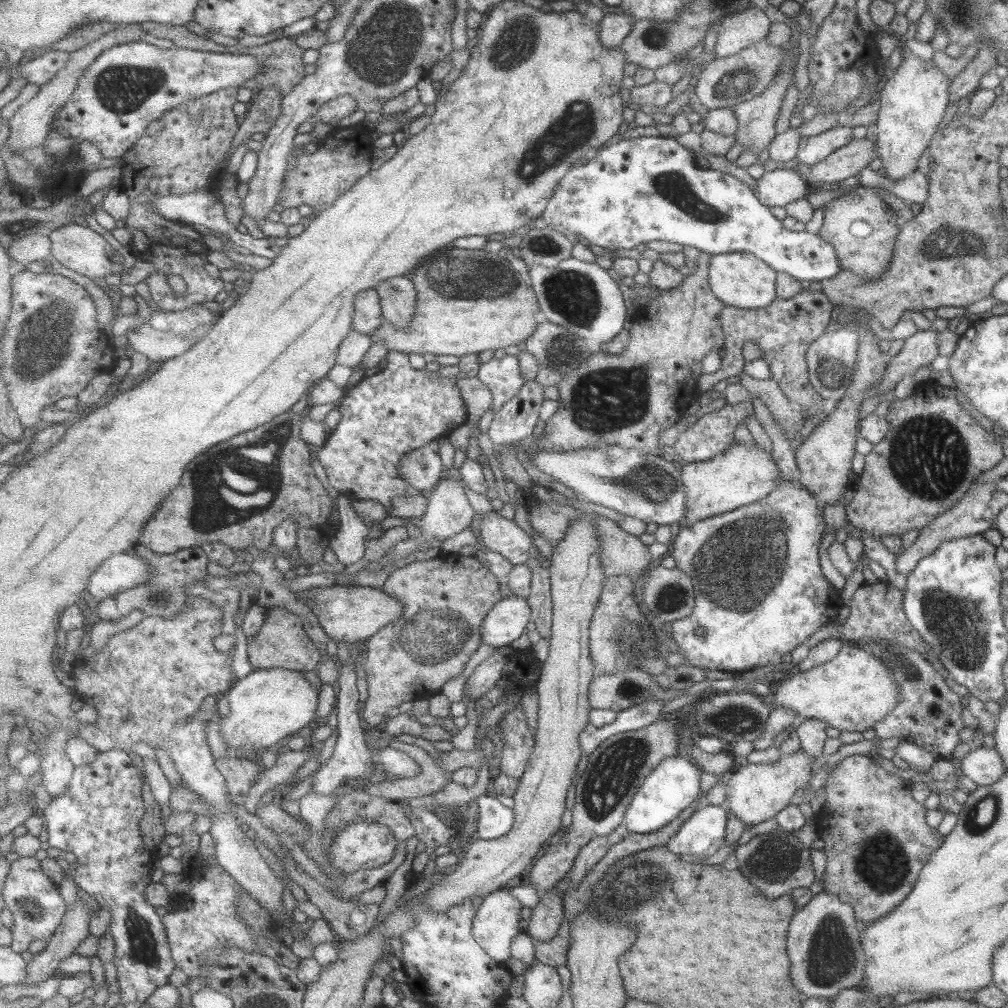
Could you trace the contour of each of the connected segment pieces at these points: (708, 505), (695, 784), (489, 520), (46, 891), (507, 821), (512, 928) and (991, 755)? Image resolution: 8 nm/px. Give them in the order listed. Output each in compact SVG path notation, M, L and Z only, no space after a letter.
M736 440L726 452L720 452L710 460L683 464L681 476L687 501L683 526L690 526L702 519L716 517L762 500L782 481L772 454L763 451L757 444L751 450L738 444Z
M685 753L676 754L672 758L664 758L639 788L638 794L627 808L623 823L631 833L651 833L660 830L699 797L702 772Z
M492 511L482 516L479 540L488 548L502 553L515 565L526 565L534 555L534 537L514 520L500 516L498 511Z
M22 857L14 862L6 888L2 892L15 920L11 927L14 933L12 947L20 953L32 948L36 940L50 940L54 937L71 908L59 886L44 872L42 860L35 857Z
M494 796L478 798L480 810L479 835L488 841L498 840L507 836L515 827L517 814L515 808L506 806Z
M508 889L485 897L475 921L475 936L494 960L506 962L513 958L512 944L523 932L520 928L522 908L524 904Z
M973 747L961 761L964 775L978 786L990 786L1006 772L1004 760L996 748Z

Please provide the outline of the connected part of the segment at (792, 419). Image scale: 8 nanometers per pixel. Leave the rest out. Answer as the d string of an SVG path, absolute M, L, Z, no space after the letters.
M741 372L740 384L749 392L750 399L762 400L767 405L772 417L785 430L786 438L795 438L797 430L803 424L804 414L782 393L780 386L773 380L757 380Z

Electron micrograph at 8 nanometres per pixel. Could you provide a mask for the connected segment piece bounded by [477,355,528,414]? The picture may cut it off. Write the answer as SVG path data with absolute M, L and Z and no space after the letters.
M506 355L502 359L493 358L490 362L480 364L477 378L490 386L495 393L494 407L496 414L500 413L504 406L520 395L522 388L527 384L523 376L519 356Z

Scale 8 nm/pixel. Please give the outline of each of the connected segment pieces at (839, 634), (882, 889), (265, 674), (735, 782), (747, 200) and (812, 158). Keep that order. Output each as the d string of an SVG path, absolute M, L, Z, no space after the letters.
M878 581L874 584L864 583L855 591L851 600L850 615L845 622L837 626L837 623L820 626L816 632L809 636L809 640L804 644L810 649L825 640L841 638L845 643L860 644L866 638L878 637L889 642L899 642L903 646L910 648L912 652L920 652L924 659L928 659L926 651L927 645L924 643L920 633L910 624L903 609L902 590L894 587L889 582Z
M853 755L844 758L832 769L825 782L826 810L820 814L820 824L822 824L824 832L830 832L830 834L820 834L820 838L826 842L824 852L826 852L826 856L828 856L828 868L826 868L826 872L824 872L822 878L825 891L828 892L828 894L836 895L841 902L852 905L855 918L858 921L862 921L865 925L879 920L882 916L887 916L894 908L897 908L897 906L902 903L902 900L910 894L910 891L912 891L912 888L916 885L919 875L926 865L926 862L930 859L930 856L940 848L945 840L945 837L940 835L938 829L932 828L926 823L926 812L928 809L925 805L920 804L920 802L917 802L912 797L911 784L912 782L910 780L903 779L877 766L871 755Z
M290 668L253 670L248 676L238 679L228 692L231 712L227 717L219 718L222 734L233 753L238 750L242 756L254 757L262 748L272 748L306 726L313 726L321 702L321 691L306 678L304 671Z
M798 748L794 754L781 754L772 764L741 765L732 773L725 784L728 796L729 812L741 818L748 827L760 824L764 820L775 818L776 814L790 804L790 800L798 788L808 789L812 777L812 763L816 758L810 758L804 748Z
M659 135L621 139L591 155L588 164L570 170L542 217L548 223L566 226L576 235L584 236L594 246L611 251L620 248L635 250L639 244L660 240L693 246L712 255L752 252L777 273L786 272L801 281L826 280L842 271L832 244L820 238L819 233L788 230L742 179L700 166L695 157L674 137Z
M838 125L816 136L802 137L796 158L811 167L825 160L836 150L853 139L852 127Z

